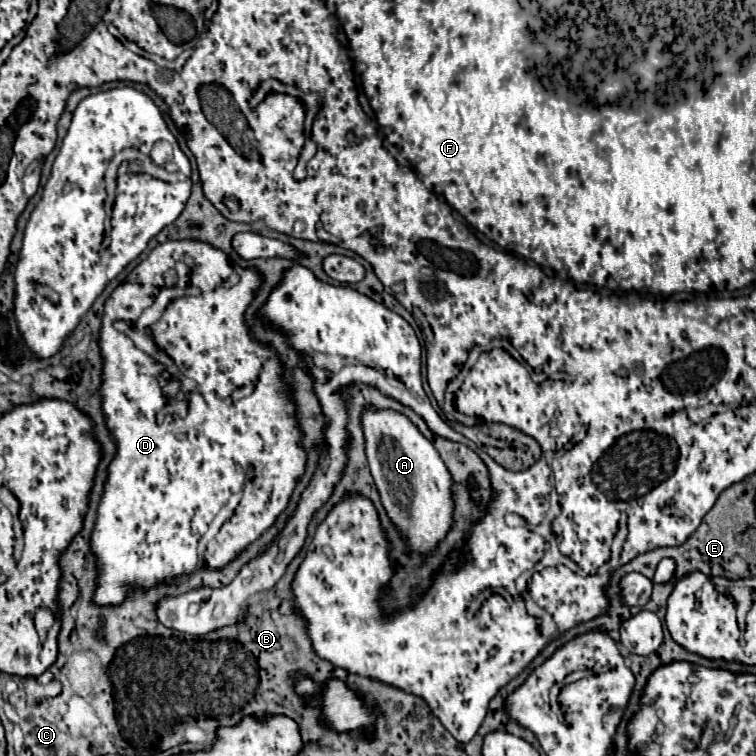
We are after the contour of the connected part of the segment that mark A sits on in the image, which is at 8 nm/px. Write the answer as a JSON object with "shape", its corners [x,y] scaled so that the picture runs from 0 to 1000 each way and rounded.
{"shape":[[[484,536],[479,567],[484,607],[513,684],[537,710],[542,729],[569,731],[598,697],[598,631],[593,631],[587,610],[556,567],[521,541]]]}

